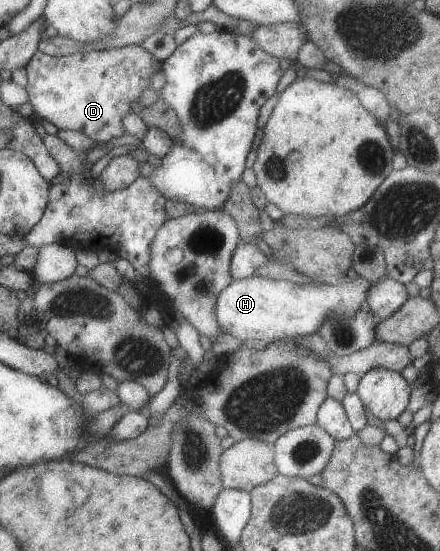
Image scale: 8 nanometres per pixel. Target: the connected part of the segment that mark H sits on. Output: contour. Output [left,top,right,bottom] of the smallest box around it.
[214,276,371,345]

